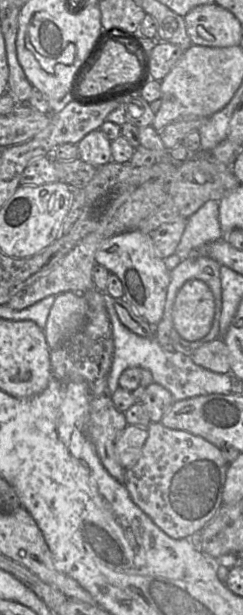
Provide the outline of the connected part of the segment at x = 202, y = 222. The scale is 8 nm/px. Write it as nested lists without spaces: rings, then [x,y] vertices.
[[[209,200],[187,219],[176,254],[185,259],[204,245],[222,237],[219,201]]]

